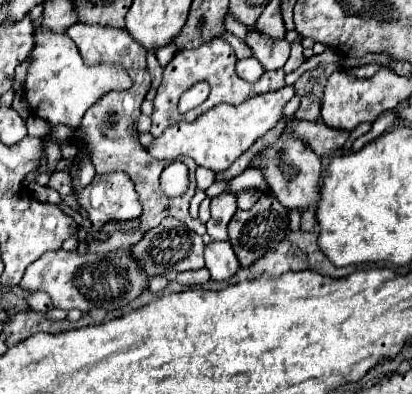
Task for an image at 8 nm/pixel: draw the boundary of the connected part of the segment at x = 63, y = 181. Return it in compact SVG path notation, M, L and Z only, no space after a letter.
M53 172L51 180L49 180L49 188L57 190L61 196L73 196L77 190L73 190L73 184L71 184L71 176L69 172Z

